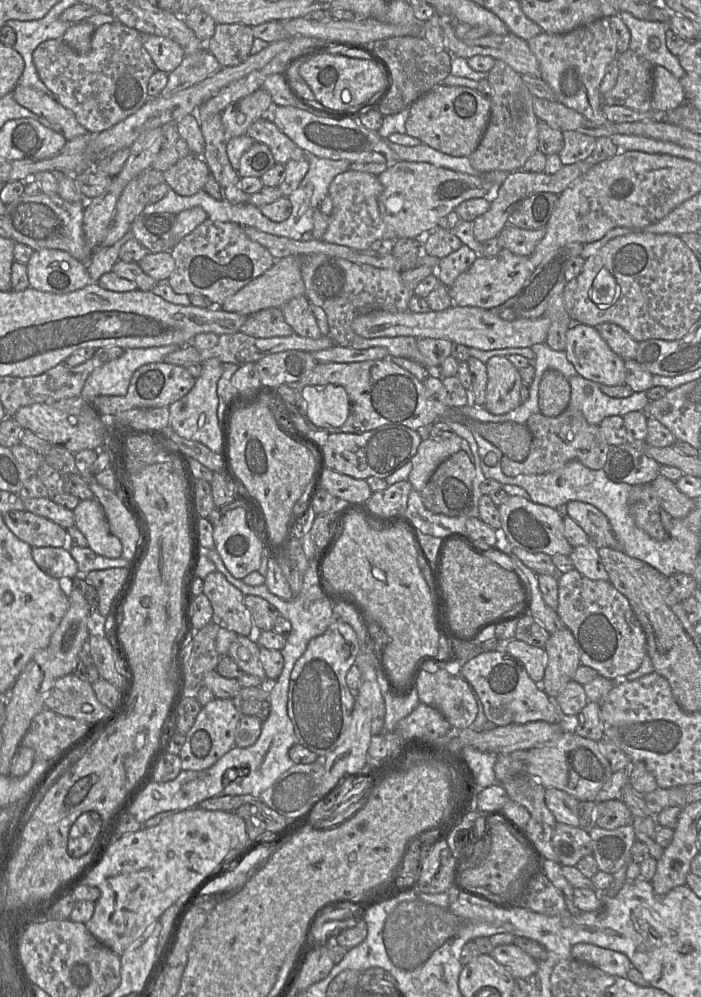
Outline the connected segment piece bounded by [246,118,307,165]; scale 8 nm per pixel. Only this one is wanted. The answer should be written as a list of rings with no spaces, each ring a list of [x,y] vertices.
[[[268,118],[255,121],[250,125],[246,134],[256,142],[268,146],[276,163],[285,165],[289,160],[307,158],[307,153]]]

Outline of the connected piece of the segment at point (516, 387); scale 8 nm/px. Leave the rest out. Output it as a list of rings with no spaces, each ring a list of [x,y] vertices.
[[[493,356],[485,363],[487,385],[484,407],[492,414],[505,414],[522,402],[520,389],[523,384],[520,371],[507,356]]]

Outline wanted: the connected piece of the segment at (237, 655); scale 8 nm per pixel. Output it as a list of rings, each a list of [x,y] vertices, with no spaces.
[[[238,635],[230,645],[228,655],[244,671],[267,683],[267,676],[259,659],[260,646],[254,636]]]

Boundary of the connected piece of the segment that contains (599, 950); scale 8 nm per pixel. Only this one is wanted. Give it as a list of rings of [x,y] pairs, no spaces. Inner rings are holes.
[[[588,943],[573,945],[571,957],[589,963],[615,977],[626,977],[633,967],[625,954]]]

